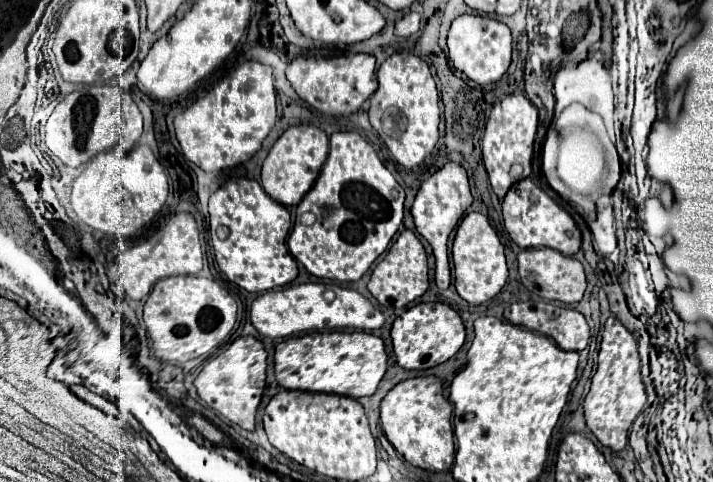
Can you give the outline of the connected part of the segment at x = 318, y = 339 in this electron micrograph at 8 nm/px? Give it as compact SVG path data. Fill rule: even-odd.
M321 331L289 337L275 347L275 377L283 389L337 393L353 399L373 395L387 369L383 341L365 331Z

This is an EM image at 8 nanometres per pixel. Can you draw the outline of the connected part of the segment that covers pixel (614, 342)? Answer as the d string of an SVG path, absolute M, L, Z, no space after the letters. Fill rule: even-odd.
M609 317L605 321L599 365L591 381L593 381L591 389L583 403L587 427L605 447L611 447L613 451L621 451L627 445L629 429L635 417L645 407L647 395L641 381L641 359L637 351L637 339L629 329L623 327L623 323L617 317Z

